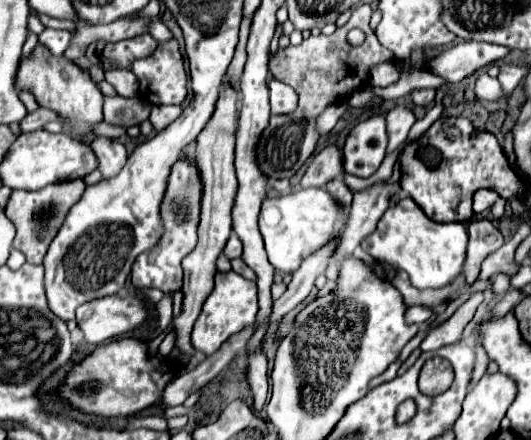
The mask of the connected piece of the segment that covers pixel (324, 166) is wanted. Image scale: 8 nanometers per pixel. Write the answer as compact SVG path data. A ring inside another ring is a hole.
M339 146L323 148L309 164L309 168L301 180L301 186L303 188L325 186L329 180L333 180L339 174L343 174L343 158L341 158Z

